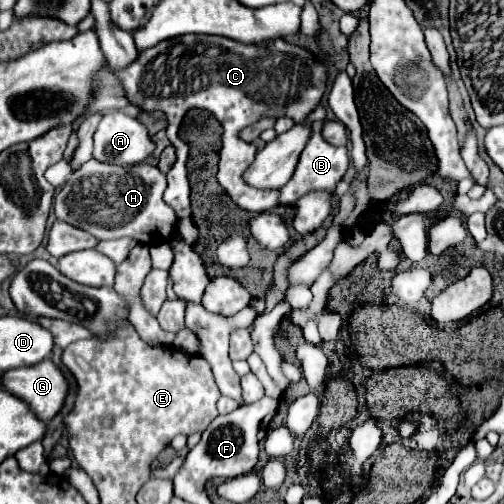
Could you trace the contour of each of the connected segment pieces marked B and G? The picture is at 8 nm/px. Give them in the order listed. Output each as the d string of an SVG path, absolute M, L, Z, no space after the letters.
M318 124L318 126L312 126L310 140L308 140L306 148L304 148L302 154L300 154L296 172L294 172L294 176L290 178L290 182L280 190L280 205L292 205L302 194L306 194L306 192L310 192L310 190L330 190L330 192L334 192L336 184L338 184L338 182L342 180L342 176L346 174L348 162L350 162L348 150L346 150L346 148L340 148L340 146L328 144L328 142L322 138L320 128L322 128L320 124Z
M48 358L34 366L2 372L2 384L12 396L26 402L28 408L44 422L54 418L68 392L64 374Z

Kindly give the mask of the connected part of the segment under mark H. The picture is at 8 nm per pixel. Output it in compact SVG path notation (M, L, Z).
M90 160L74 170L64 188L56 194L54 214L58 220L78 226L100 240L128 236L150 246L170 240L176 228L174 210L162 200L164 188L166 176L156 166L114 166Z

